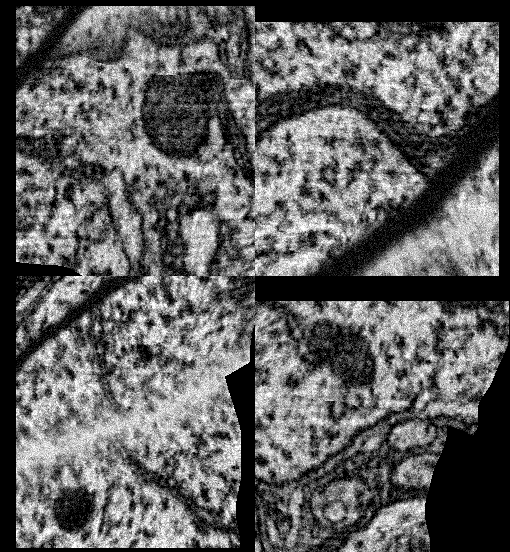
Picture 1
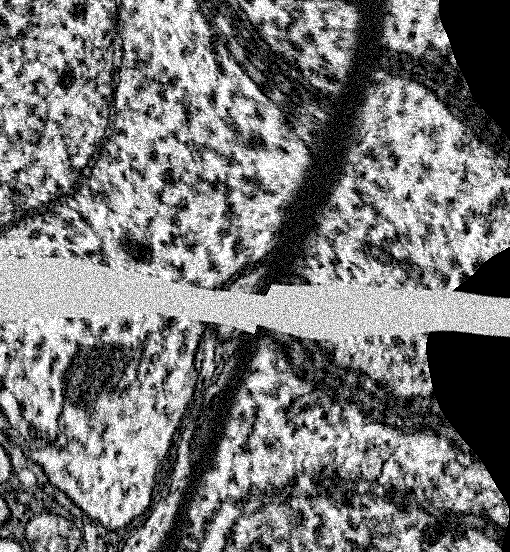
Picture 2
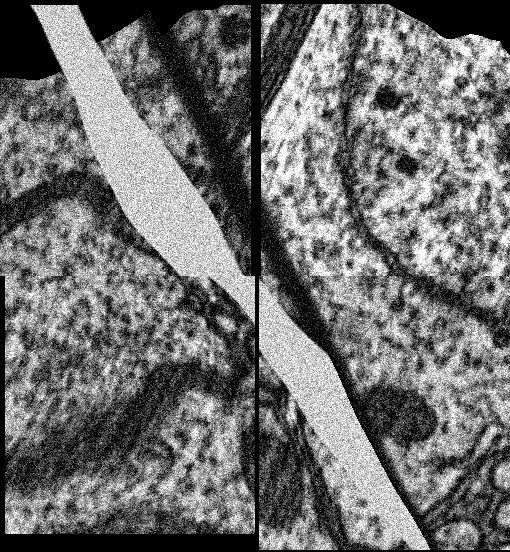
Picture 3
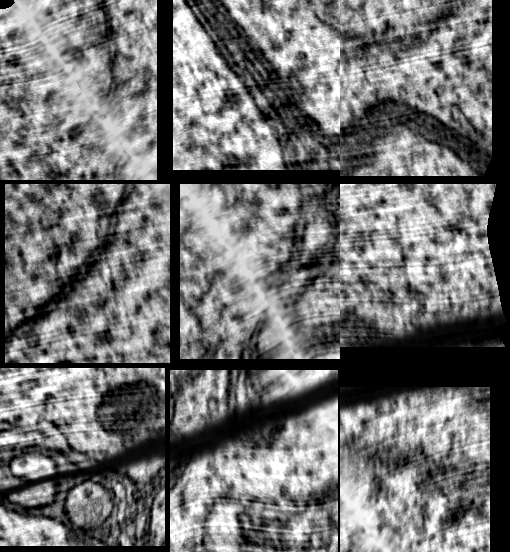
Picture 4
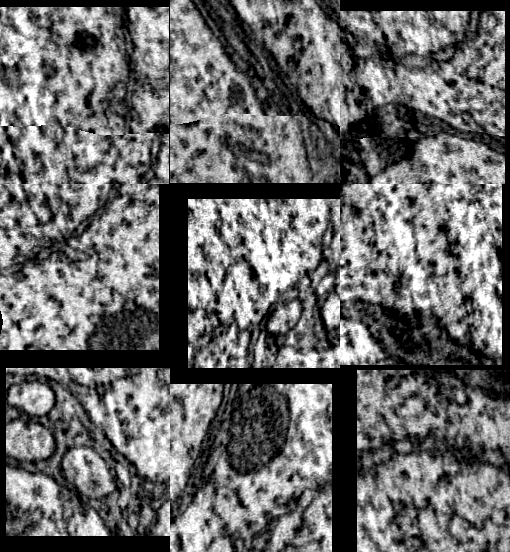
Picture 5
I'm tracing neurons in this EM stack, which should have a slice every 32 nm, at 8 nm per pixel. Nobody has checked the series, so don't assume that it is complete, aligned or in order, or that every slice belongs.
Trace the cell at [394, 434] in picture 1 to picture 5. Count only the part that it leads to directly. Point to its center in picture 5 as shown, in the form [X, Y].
[32, 398]

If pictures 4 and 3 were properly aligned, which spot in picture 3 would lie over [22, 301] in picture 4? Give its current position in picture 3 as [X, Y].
[506, 305]

